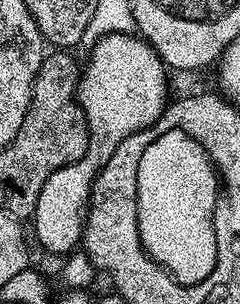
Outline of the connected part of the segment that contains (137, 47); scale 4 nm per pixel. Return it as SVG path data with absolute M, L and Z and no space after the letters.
M139 34L103 35L90 52L92 56L88 67L86 63L83 68L78 88L80 107L88 121L88 148L79 161L58 169L49 177L48 186L38 193L36 212L30 216L31 226L32 223L36 226L37 241L61 257L81 246L96 174L114 157L114 149L118 149L126 137L152 127L170 102L169 72L159 53Z

